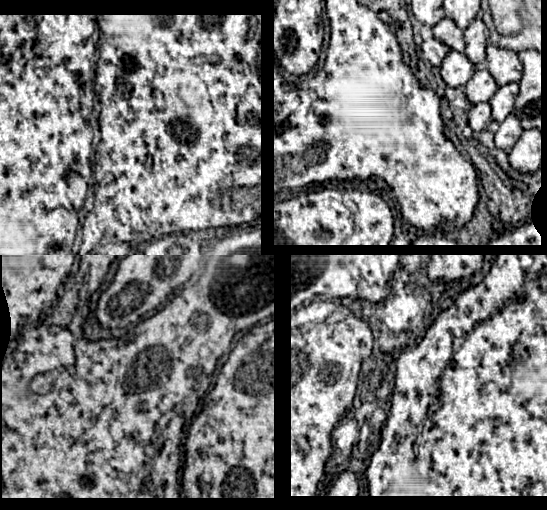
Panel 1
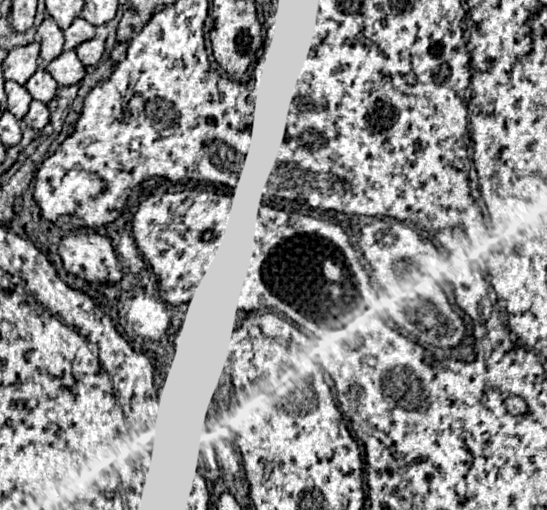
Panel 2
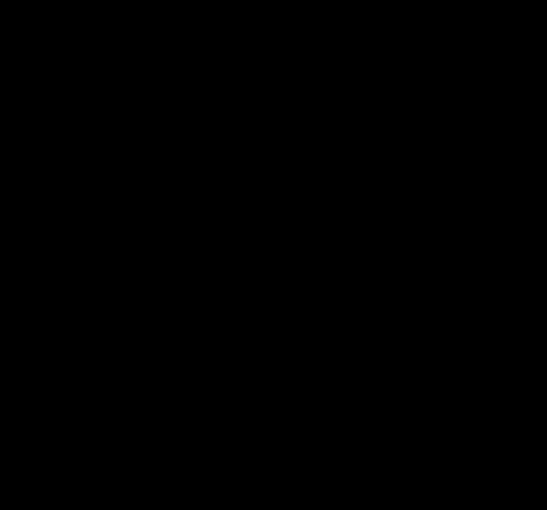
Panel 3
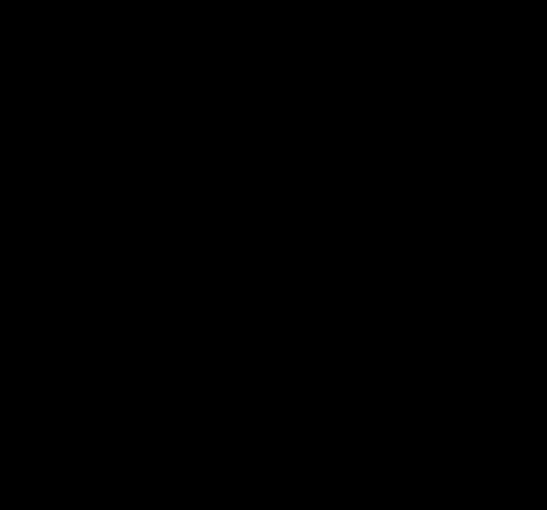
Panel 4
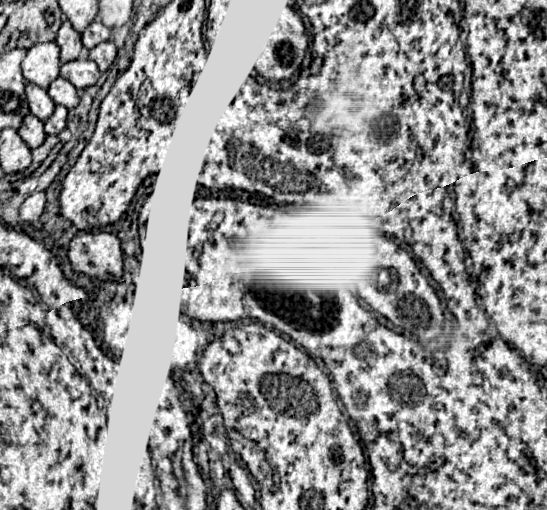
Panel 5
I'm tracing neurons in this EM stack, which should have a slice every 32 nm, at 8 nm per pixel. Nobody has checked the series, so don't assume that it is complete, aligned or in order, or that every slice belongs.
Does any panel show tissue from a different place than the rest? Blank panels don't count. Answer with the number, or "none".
none

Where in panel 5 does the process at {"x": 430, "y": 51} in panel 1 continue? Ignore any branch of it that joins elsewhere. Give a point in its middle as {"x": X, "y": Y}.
{"x": 104, "y": 55}

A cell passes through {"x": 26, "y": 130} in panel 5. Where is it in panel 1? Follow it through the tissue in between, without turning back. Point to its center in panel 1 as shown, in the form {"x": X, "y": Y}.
{"x": 509, "y": 132}

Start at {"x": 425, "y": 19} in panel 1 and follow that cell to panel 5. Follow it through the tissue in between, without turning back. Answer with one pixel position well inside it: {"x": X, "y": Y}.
{"x": 113, "y": 12}

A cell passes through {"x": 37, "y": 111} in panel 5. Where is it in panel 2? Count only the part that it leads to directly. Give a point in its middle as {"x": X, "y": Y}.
{"x": 18, "y": 101}

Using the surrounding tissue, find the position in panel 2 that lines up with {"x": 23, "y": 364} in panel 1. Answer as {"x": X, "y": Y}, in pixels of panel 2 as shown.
{"x": 537, "y": 386}

